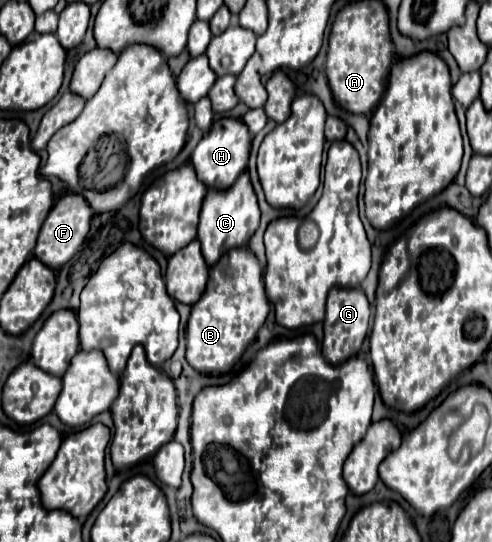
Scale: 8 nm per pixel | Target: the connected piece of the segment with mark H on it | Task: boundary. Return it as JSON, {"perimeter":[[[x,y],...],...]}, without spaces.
{"perimeter":[[[221,118],[217,122],[213,122],[213,128],[201,138],[201,142],[197,144],[197,148],[191,156],[191,162],[195,166],[199,180],[203,180],[205,186],[211,186],[217,190],[227,190],[229,186],[235,184],[237,176],[245,172],[249,152],[251,152],[251,134],[249,134],[247,126],[243,124],[243,120]]]}

